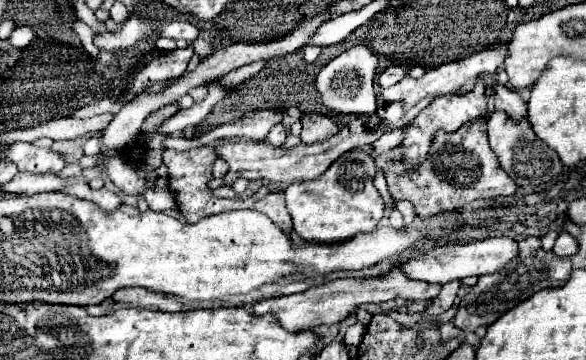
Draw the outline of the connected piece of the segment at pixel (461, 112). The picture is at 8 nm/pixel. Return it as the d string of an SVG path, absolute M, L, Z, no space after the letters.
M476 84L470 92L458 96L438 96L426 110L422 110L406 132L404 144L414 144L410 140L424 140L430 134L430 142L436 130L456 132L464 122L484 118L488 114L488 104L484 100L484 84Z

